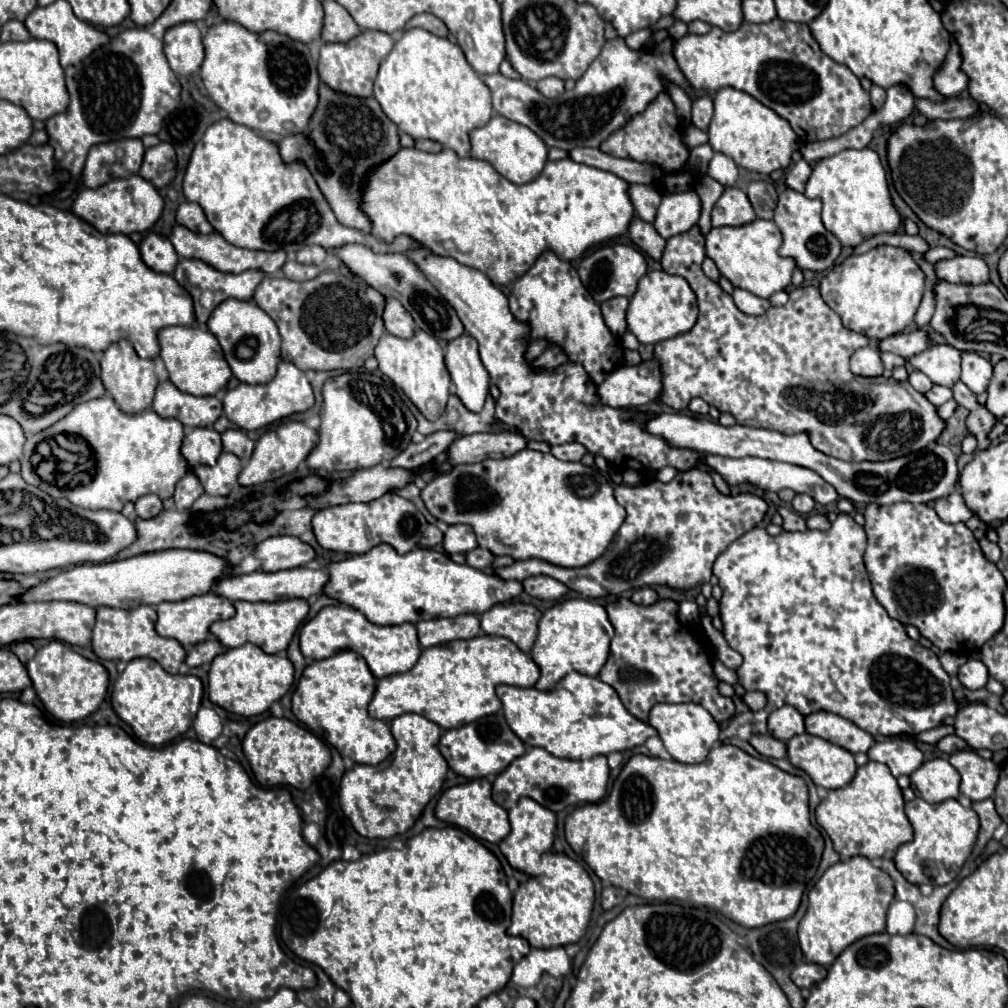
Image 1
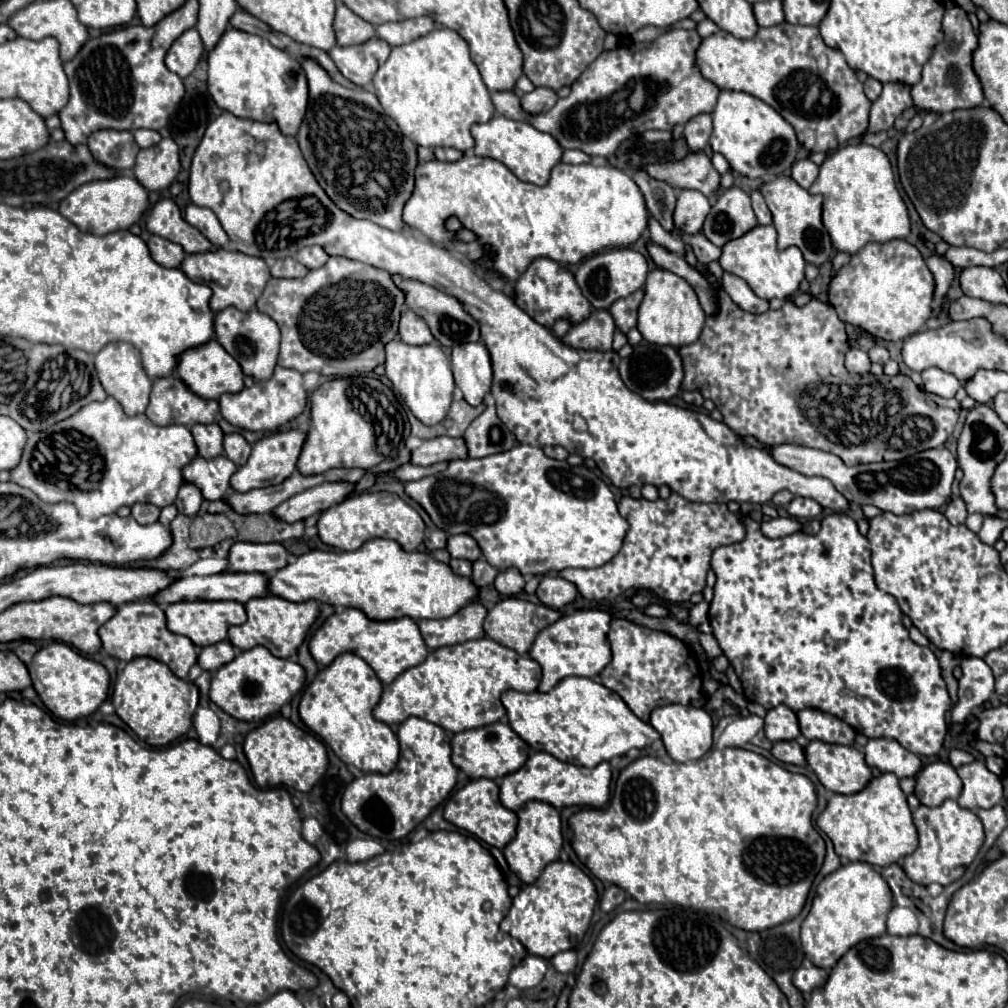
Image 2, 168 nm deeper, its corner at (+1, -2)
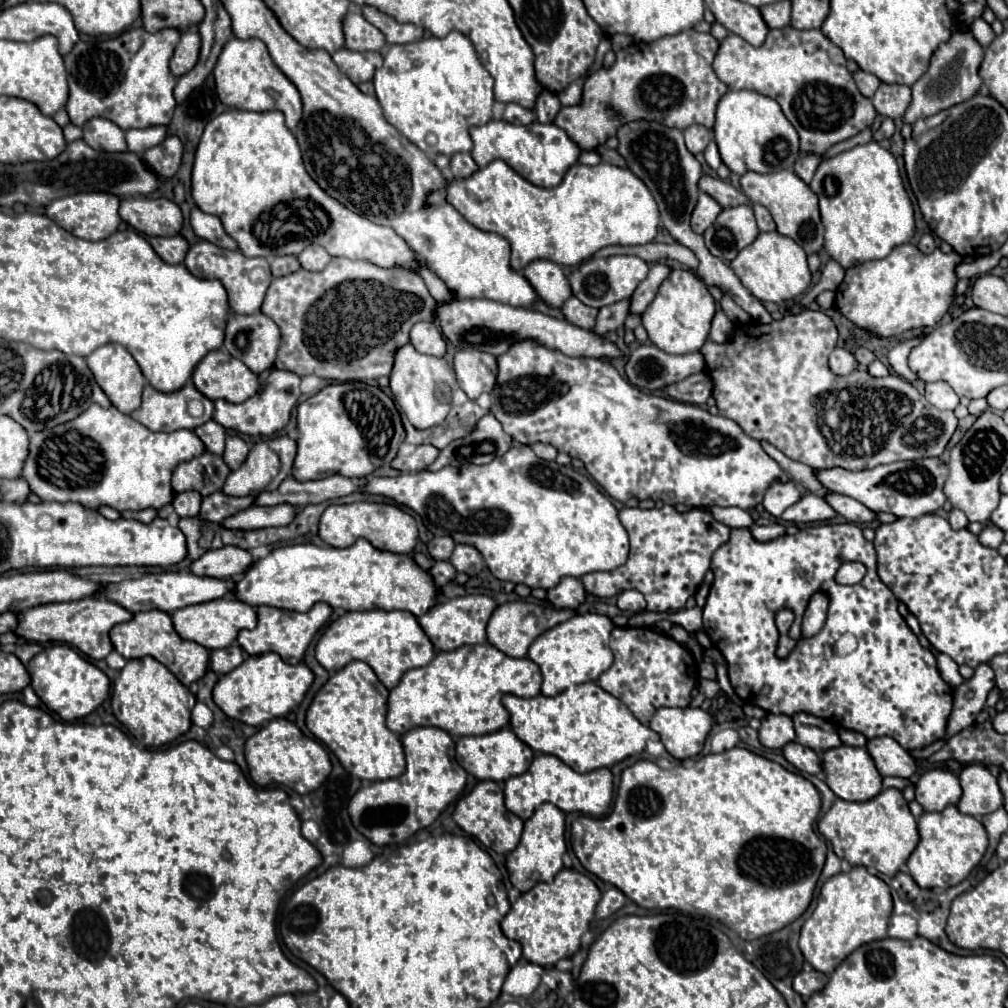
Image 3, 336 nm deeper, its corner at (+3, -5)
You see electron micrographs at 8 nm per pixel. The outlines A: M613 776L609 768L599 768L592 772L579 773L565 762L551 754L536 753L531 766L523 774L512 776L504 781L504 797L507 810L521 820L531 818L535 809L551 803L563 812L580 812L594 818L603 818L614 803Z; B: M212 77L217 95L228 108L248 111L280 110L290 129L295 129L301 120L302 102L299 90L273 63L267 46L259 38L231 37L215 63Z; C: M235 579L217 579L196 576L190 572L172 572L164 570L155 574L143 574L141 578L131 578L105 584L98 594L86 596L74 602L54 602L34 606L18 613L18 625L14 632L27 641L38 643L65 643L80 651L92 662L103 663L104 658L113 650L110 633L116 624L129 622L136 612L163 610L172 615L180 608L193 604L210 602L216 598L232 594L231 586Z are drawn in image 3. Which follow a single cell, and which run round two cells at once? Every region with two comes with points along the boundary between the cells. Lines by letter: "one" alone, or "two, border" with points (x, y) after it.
A: one
B: one
C: two, border (98, 595), (103, 595), (109, 600), (119, 603), (133, 614)

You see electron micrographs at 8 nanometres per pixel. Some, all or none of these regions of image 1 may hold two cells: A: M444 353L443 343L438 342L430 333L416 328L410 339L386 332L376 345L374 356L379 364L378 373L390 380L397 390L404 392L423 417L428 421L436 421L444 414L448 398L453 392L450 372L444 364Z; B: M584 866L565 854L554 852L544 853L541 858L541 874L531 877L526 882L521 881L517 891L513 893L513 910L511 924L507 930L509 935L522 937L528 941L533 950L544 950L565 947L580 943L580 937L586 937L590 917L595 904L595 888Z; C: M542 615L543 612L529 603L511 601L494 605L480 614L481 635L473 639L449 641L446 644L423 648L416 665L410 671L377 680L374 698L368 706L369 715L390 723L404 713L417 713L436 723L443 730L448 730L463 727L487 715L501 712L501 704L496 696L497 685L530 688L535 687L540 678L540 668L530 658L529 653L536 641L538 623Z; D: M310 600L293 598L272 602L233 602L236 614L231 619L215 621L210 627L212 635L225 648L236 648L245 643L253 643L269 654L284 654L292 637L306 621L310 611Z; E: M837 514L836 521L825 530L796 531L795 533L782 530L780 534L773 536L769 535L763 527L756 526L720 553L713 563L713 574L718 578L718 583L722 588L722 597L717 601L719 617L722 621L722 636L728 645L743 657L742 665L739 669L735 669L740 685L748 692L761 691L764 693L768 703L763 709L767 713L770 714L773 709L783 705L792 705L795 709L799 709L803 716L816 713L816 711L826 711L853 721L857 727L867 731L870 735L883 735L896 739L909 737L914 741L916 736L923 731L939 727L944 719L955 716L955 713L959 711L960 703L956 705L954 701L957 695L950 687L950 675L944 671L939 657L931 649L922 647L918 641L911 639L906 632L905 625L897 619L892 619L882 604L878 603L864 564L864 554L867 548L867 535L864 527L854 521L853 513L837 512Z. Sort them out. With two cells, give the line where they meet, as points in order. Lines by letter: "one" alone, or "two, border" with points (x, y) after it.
A: one
B: one
C: two, border (482, 633), (505, 636), (528, 654)
D: one
E: one

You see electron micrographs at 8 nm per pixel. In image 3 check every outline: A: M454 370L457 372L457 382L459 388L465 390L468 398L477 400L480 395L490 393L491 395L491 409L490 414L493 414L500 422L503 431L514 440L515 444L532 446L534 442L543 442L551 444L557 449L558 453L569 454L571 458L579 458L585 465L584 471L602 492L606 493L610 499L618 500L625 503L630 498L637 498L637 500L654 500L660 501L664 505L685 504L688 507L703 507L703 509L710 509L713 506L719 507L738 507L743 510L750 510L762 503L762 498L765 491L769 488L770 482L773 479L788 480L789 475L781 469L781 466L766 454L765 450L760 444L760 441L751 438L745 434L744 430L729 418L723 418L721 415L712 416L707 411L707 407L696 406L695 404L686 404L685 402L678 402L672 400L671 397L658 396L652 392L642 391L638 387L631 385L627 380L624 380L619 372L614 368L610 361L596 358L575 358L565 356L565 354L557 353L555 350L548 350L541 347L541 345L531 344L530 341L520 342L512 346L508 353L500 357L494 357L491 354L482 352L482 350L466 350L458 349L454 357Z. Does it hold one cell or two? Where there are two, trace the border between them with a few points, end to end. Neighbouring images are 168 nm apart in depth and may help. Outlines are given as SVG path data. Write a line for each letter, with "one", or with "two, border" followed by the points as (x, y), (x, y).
A: two, border (497, 357), (495, 384), (490, 393)

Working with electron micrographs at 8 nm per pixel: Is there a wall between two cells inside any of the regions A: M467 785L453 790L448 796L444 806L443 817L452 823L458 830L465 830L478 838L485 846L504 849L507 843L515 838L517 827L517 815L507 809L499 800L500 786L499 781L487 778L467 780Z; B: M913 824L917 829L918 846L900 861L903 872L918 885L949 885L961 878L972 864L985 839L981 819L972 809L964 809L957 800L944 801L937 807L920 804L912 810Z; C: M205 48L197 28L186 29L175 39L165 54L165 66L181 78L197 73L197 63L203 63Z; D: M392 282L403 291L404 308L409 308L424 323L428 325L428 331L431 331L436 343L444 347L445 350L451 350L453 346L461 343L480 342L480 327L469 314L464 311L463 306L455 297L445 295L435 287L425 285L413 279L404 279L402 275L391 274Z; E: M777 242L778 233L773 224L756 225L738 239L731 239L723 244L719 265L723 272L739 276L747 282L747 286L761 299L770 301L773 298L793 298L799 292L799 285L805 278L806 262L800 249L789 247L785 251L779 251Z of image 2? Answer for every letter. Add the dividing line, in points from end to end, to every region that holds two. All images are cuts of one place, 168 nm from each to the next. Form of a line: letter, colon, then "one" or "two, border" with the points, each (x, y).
A: one
B: one
C: one
D: one
E: one

